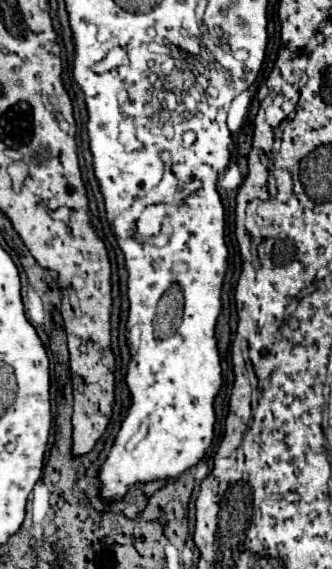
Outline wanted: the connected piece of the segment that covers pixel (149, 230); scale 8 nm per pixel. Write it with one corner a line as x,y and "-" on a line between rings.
152,206
152,208
146,208
146,212
144,212
144,218
140,218
142,222
140,224
136,224
138,226
138,232
142,234
142,236
154,236
154,234
158,234
160,232
160,228
162,228
162,216
164,216
166,212
164,210
160,210
160,206

